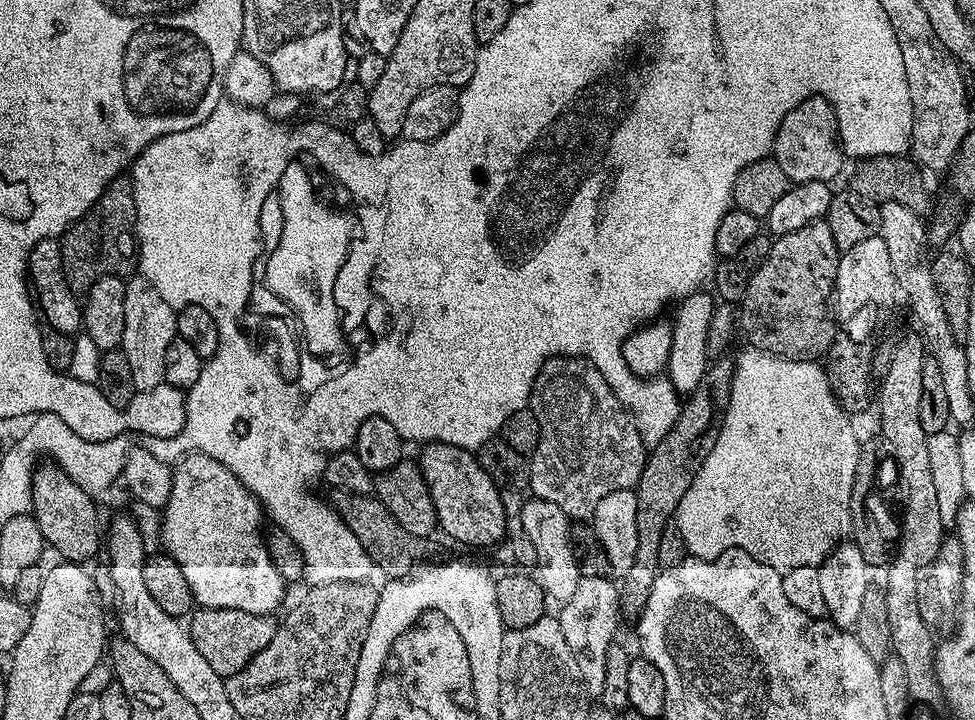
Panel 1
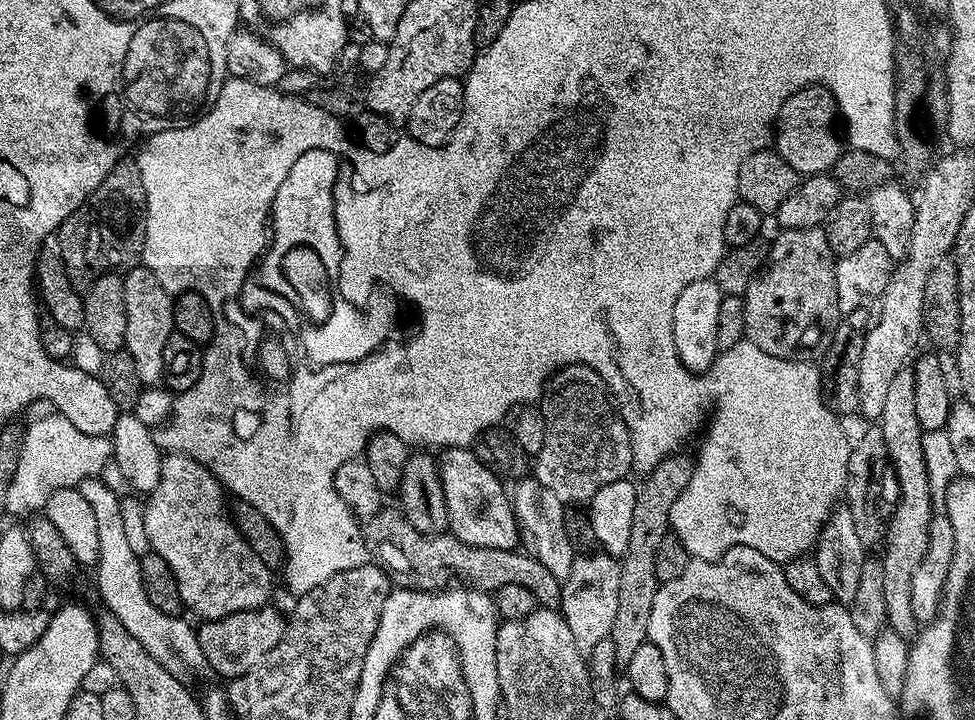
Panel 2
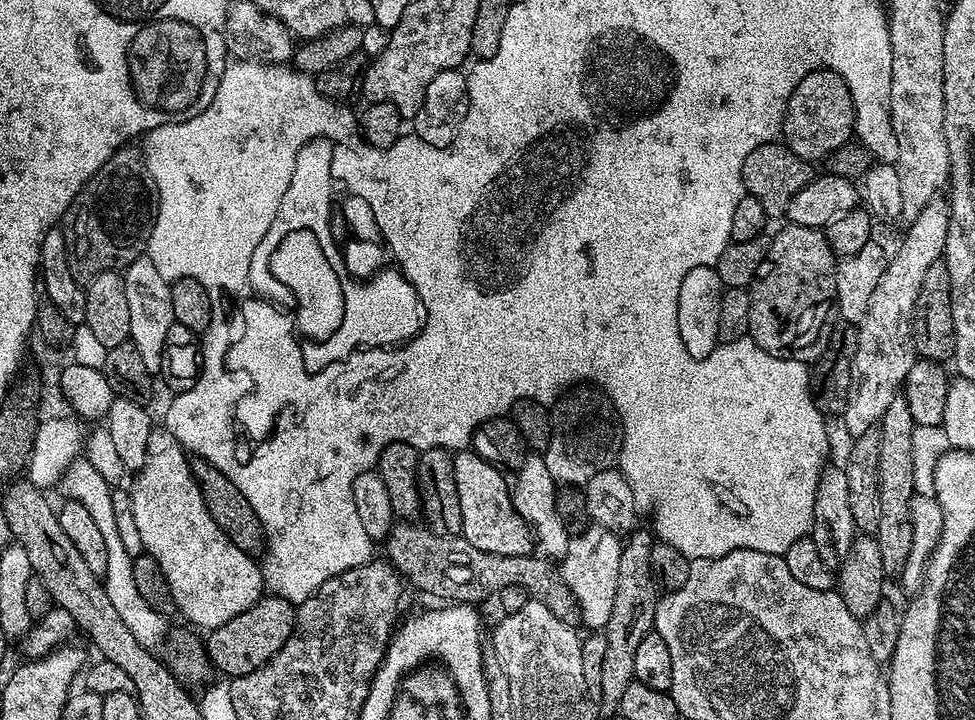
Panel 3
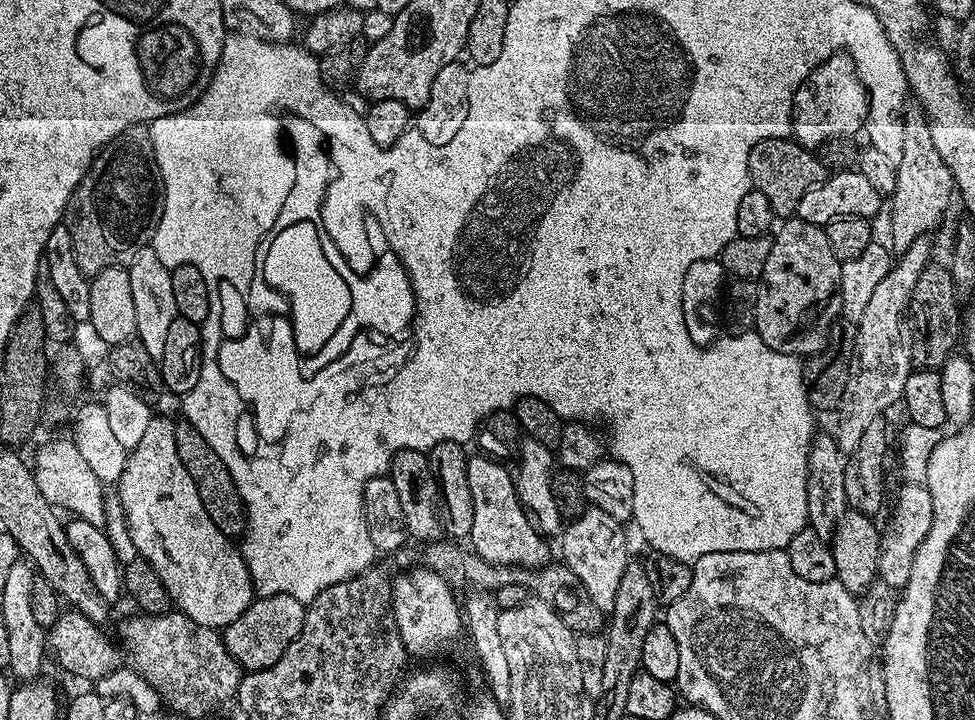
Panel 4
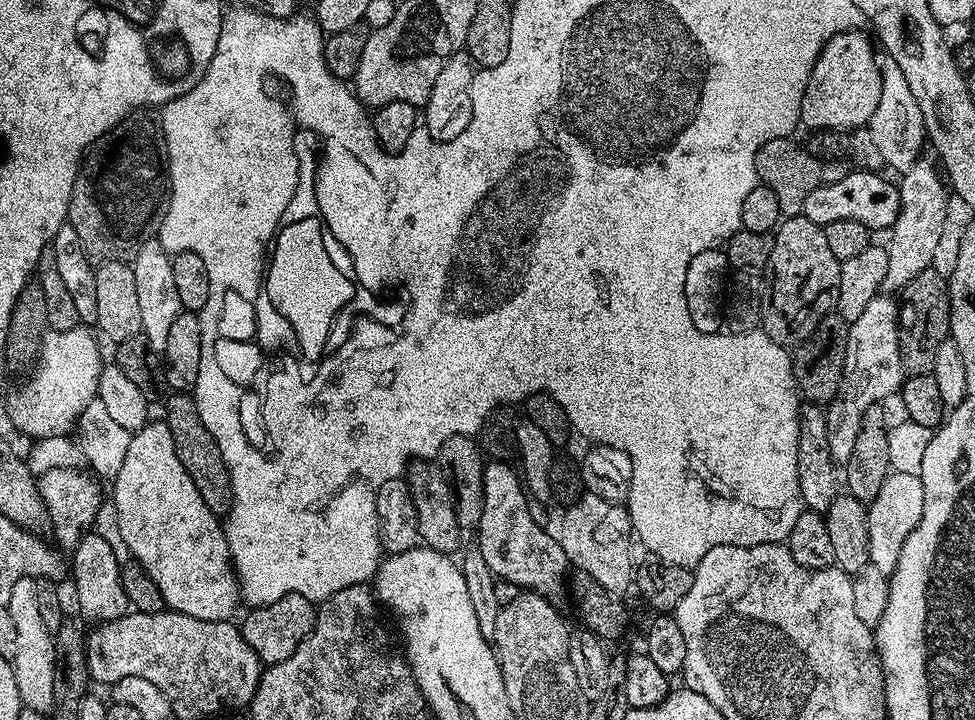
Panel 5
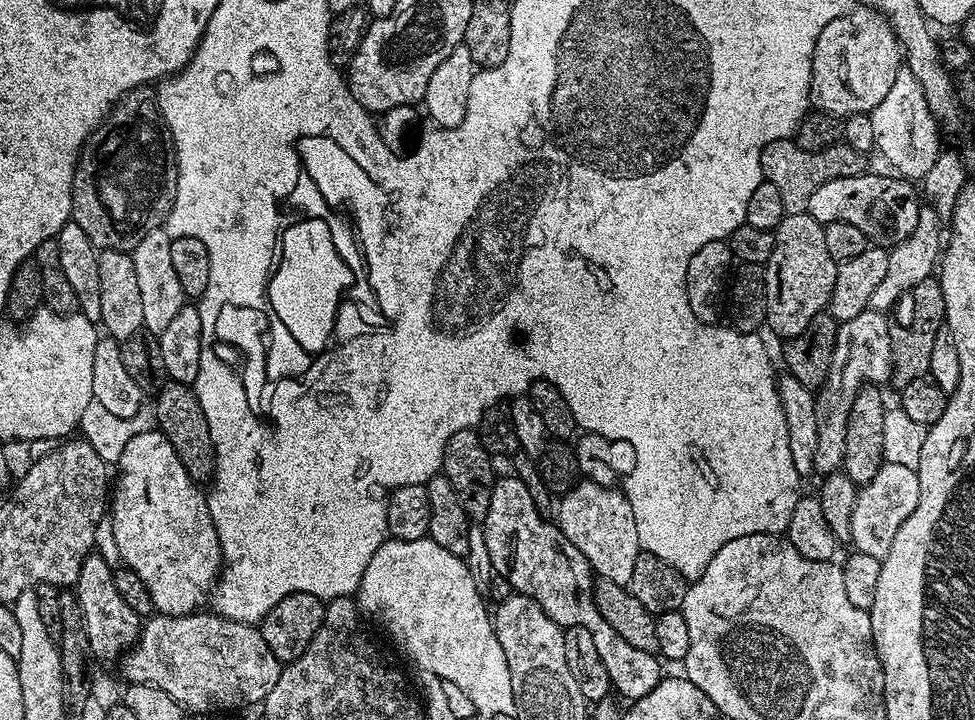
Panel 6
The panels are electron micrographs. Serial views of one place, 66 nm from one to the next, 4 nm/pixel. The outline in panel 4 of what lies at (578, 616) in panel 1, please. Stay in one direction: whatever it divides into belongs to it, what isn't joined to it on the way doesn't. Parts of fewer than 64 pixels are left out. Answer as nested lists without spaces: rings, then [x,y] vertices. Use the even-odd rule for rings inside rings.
[[[591,506],[585,509],[569,528],[567,525],[563,529],[559,537],[560,548],[564,551],[562,560],[570,570],[574,570],[574,574],[578,574],[580,587],[587,592],[588,597],[599,608],[610,610],[614,606],[614,598],[618,598],[618,582],[622,582],[622,570],[626,570],[630,563],[628,540],[624,537],[625,525],[610,518],[610,514],[602,510]]]

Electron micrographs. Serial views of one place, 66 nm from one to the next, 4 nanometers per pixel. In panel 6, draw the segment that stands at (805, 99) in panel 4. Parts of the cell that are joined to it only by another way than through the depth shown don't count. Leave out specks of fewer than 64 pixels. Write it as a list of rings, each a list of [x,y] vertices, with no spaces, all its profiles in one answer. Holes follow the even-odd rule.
[[[853,6],[838,18],[834,18],[834,22],[827,24],[822,34],[818,34],[818,42],[812,55],[812,108],[839,118],[871,114],[882,102],[882,98],[890,94],[890,86],[894,86],[894,78],[901,70],[902,49],[895,28],[892,28],[888,19],[875,8]]]

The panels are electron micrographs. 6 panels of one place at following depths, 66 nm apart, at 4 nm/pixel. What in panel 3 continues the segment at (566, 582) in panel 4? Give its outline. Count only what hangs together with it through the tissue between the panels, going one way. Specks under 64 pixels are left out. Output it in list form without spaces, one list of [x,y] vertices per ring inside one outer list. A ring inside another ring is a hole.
[[[416,522],[393,523],[391,532],[382,544],[388,563],[418,591],[437,596],[440,602],[476,606],[479,600],[499,597],[506,586],[522,586],[529,597],[542,602],[542,606],[546,606],[554,618],[562,618],[562,622],[573,626],[581,623],[580,608],[576,605],[574,594],[558,574],[551,559],[540,554],[490,554],[486,550],[478,550],[478,546],[470,546],[462,534],[446,536],[443,532],[432,531],[431,527],[423,527],[419,528]]]

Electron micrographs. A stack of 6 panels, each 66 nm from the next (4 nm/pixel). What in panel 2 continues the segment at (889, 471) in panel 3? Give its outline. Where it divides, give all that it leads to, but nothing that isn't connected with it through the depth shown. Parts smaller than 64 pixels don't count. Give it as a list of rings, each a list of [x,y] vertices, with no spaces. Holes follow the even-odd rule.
[[[905,366],[898,370],[898,374],[894,374],[894,382],[890,382],[886,403],[878,417],[878,427],[882,430],[887,459],[892,459],[892,468],[896,471],[896,484],[900,487],[900,501],[897,502],[892,517],[889,520],[887,517],[886,520],[886,543],[882,548],[882,594],[886,594],[887,627],[902,637],[912,638],[917,635],[918,622],[914,618],[910,602],[910,578],[914,578],[914,570],[928,553],[928,535],[934,509],[926,474],[926,460],[922,458],[924,432],[918,426],[918,414],[914,411],[914,374],[911,367]]]

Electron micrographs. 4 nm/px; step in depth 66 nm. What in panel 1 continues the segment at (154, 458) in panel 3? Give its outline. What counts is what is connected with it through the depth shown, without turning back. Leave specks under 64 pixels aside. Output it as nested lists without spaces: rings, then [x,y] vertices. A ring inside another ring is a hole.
[[[192,452],[181,462],[172,468],[172,485],[170,486],[170,498],[164,503],[162,515],[160,517],[160,543],[163,551],[170,558],[174,558],[174,562],[178,562],[178,567],[182,569],[182,574],[186,578],[187,584],[192,591],[193,601],[201,608],[221,608],[222,610],[246,610],[246,614],[262,614],[263,616],[273,615],[277,610],[276,607],[284,600],[284,591],[286,585],[282,577],[278,574],[278,570],[274,570],[274,562],[268,553],[268,545],[266,543],[265,533],[260,532],[260,516],[262,520],[262,509],[260,501],[252,495],[252,491],[244,485],[234,474],[230,474],[230,470],[226,470],[226,466],[222,466],[222,462],[218,462],[214,458],[210,458],[201,452]]]

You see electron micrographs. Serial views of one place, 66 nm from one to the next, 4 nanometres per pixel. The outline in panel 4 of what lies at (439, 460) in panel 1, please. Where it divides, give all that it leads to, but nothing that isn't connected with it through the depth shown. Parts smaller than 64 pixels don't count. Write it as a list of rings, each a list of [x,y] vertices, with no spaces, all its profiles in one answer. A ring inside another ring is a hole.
[[[483,454],[469,455],[468,481],[474,502],[471,551],[491,564],[509,564],[515,568],[543,568],[549,563],[548,544],[544,541],[547,539],[521,506],[516,482],[510,478],[505,465]]]

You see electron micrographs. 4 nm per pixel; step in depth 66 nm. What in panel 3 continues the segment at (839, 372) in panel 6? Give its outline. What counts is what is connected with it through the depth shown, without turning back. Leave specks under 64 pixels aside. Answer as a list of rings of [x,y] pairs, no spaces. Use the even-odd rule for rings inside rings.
[[[937,198],[919,212],[911,221],[908,237],[888,257],[886,274],[882,274],[878,287],[870,297],[866,318],[858,326],[856,367],[852,377],[852,398],[848,402],[842,423],[855,438],[866,430],[877,427],[886,414],[886,406],[904,387],[906,374],[918,358],[914,347],[914,317],[918,290],[922,290],[922,277],[934,262],[942,259],[948,229],[948,200]]]

